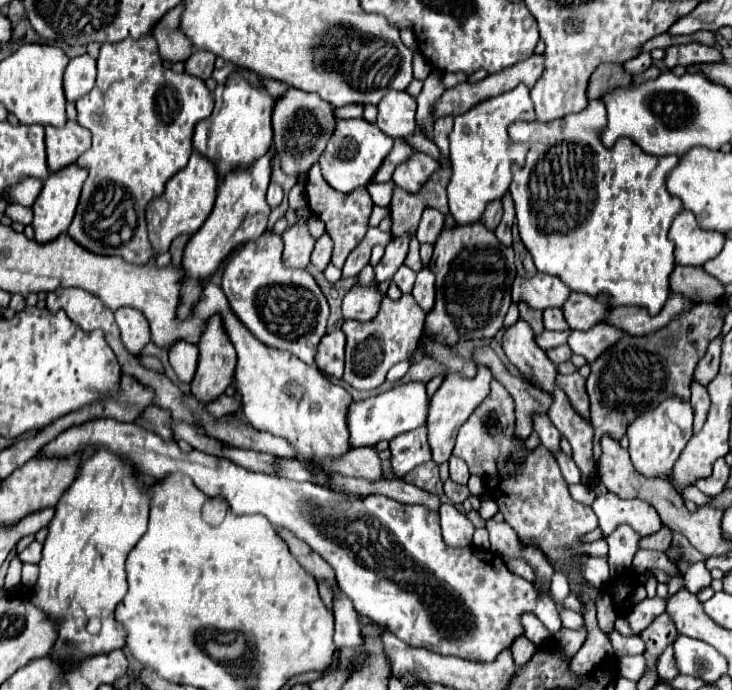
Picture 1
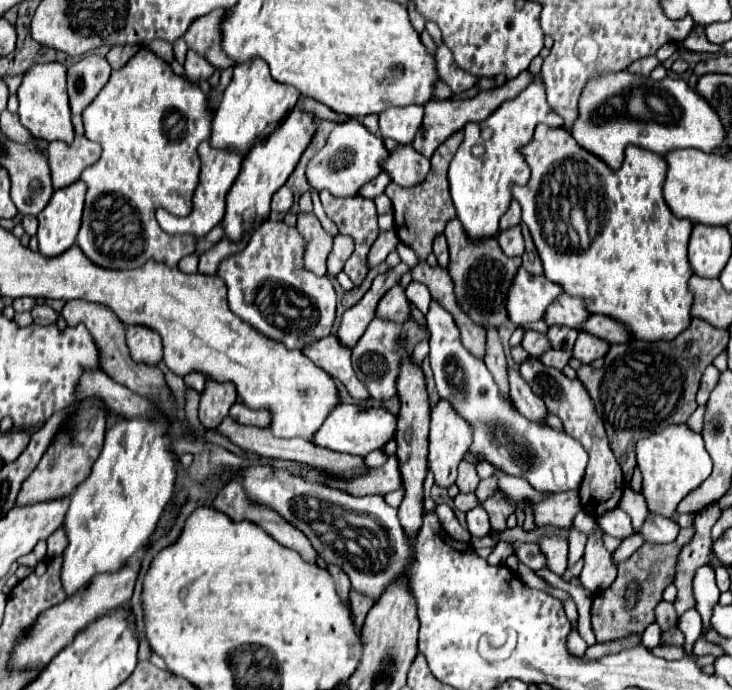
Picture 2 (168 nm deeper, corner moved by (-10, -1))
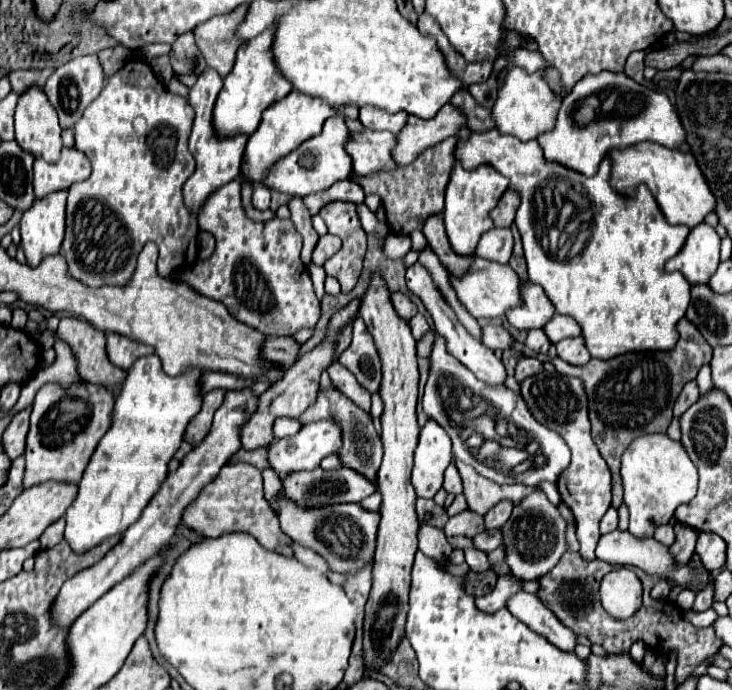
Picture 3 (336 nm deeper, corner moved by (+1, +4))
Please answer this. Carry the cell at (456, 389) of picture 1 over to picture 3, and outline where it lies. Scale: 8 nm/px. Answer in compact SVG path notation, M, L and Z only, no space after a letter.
M428 420L420 432L420 442L414 454L412 484L416 494L422 498L434 498L442 488L442 478L446 466L452 462L452 442L446 430Z

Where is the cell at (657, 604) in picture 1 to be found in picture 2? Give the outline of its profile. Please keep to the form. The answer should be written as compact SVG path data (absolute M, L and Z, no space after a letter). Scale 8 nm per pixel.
M651 623L651 627L647 627L647 631L643 633L641 645L643 645L645 649L649 649L649 651L655 649L657 645L661 645L661 629L659 629L657 623Z

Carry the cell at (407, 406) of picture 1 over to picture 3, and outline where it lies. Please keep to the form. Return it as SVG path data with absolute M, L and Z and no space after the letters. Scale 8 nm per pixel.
M330 418L330 420L320 420L320 422L310 422L302 426L302 430L296 436L290 438L280 438L274 442L274 446L268 448L268 460L272 468L278 474L284 472L300 472L300 470L314 470L320 466L322 458L336 454L342 446L342 434L340 434L340 424Z

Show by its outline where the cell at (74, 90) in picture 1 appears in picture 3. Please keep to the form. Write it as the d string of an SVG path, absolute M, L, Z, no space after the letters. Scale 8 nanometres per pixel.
M88 54L88 56L78 56L78 58L70 60L70 62L66 62L64 66L56 68L54 74L46 82L44 92L48 94L50 104L58 112L60 126L62 128L72 128L80 120L84 108L100 94L102 88L104 88L104 72L102 72L102 66L100 66L100 62L98 62L98 58L94 54Z

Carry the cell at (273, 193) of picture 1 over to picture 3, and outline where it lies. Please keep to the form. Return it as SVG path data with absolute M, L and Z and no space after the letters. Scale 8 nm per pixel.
M256 184L254 186L254 194L252 194L252 204L258 210L266 210L270 206L270 190L264 184Z

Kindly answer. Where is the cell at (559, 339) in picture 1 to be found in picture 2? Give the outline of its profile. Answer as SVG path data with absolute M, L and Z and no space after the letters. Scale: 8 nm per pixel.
M525 331L521 347L531 355L531 357L539 357L543 351L547 351L547 337L537 333L537 331Z

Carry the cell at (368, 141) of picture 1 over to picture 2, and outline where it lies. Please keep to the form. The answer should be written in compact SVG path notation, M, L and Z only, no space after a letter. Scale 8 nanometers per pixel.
M347 119L333 127L325 147L311 157L305 177L309 187L315 191L327 189L335 197L351 197L359 191L359 187L363 187L363 183L381 173L379 161L383 161L385 155L389 155L389 151L377 135L369 133L359 119Z

